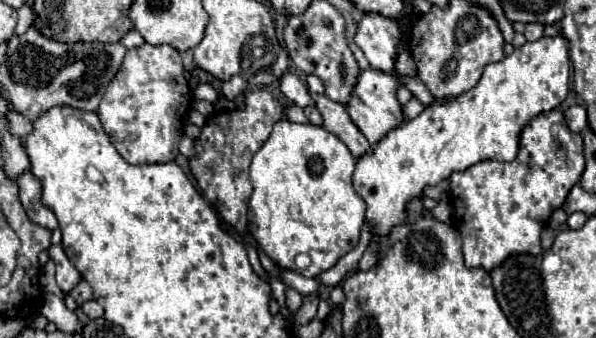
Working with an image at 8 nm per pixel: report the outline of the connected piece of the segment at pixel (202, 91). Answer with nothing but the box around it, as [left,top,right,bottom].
[193,83,220,103]

